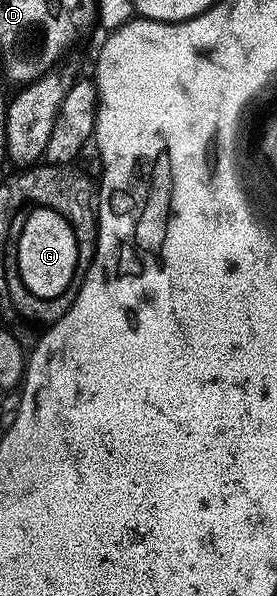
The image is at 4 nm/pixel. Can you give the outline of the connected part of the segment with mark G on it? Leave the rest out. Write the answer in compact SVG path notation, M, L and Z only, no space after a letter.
M33 207L25 215L25 228L18 242L18 270L32 295L42 300L62 294L74 278L78 250L72 224L62 214L46 207Z

